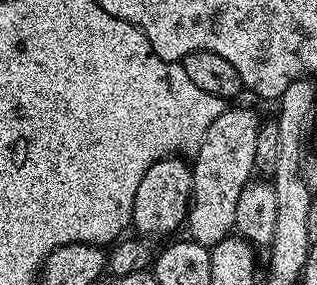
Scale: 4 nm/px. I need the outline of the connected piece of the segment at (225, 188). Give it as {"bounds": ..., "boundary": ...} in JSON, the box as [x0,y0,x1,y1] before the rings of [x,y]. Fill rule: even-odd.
{"bounds":[185,107,261,247],"boundary":[[[231,107],[224,108],[223,113],[217,115],[213,123],[209,123],[209,131],[205,131],[191,165],[193,191],[185,222],[185,229],[191,232],[188,233],[190,240],[212,247],[232,236],[237,199],[241,199],[241,191],[253,180],[256,172],[255,156],[260,124],[261,117],[253,110]]]}

